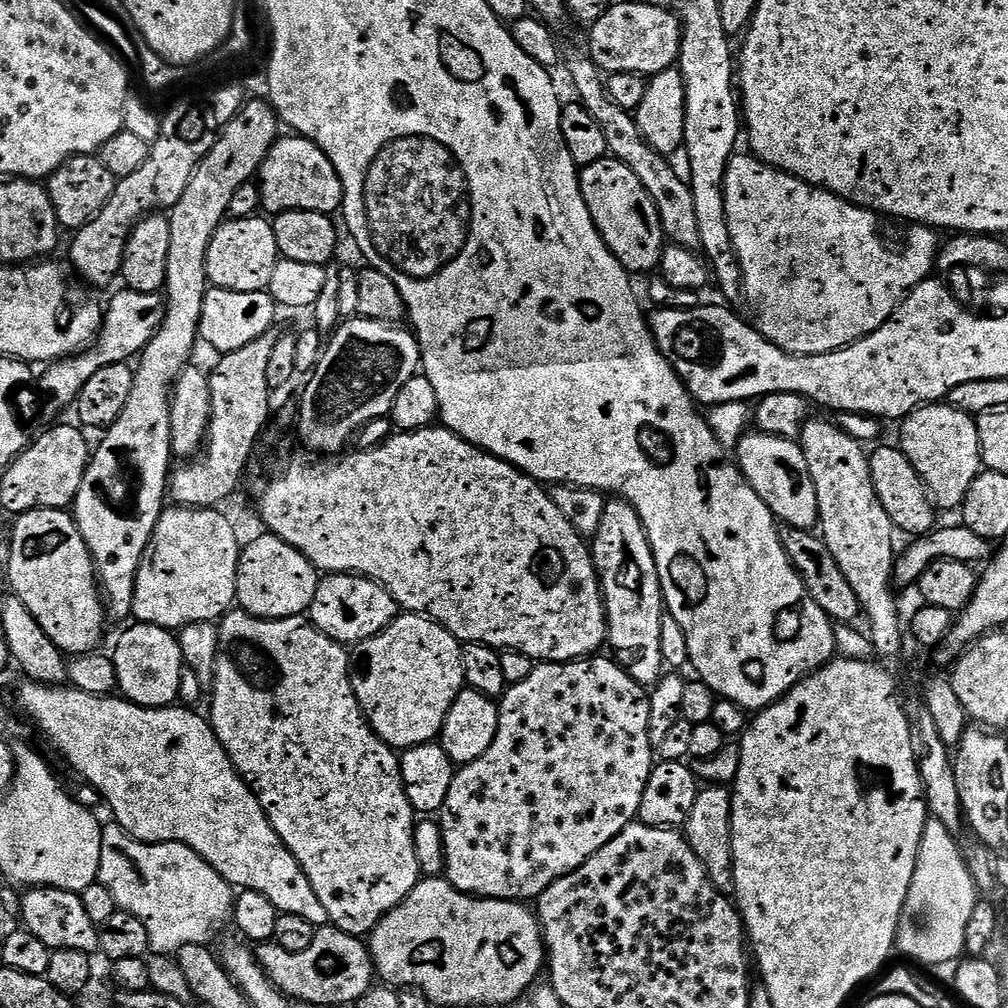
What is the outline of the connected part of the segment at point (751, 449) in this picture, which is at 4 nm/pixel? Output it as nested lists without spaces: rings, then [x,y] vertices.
[[[752,430],[740,437],[734,456],[748,485],[756,491],[758,498],[762,498],[762,502],[766,502],[777,521],[784,523],[785,520],[784,524],[793,528],[812,530],[817,527],[820,519],[818,494],[804,452],[796,440]]]

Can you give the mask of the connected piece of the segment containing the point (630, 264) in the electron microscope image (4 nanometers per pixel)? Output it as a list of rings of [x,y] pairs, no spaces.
[[[613,156],[604,157],[581,169],[580,189],[596,228],[620,264],[633,275],[655,271],[666,249],[666,235],[653,200],[632,169]]]

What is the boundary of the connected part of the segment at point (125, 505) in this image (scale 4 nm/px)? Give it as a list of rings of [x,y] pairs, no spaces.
[[[249,99],[244,107],[240,109],[239,114],[229,122],[226,127],[220,132],[218,142],[214,142],[214,146],[210,150],[210,154],[206,154],[206,158],[202,158],[202,162],[194,170],[194,174],[190,178],[190,186],[186,186],[185,192],[182,193],[182,198],[178,198],[178,202],[167,213],[168,228],[166,228],[166,235],[170,238],[170,254],[168,255],[168,262],[166,264],[166,278],[164,279],[164,288],[166,289],[166,311],[164,314],[164,321],[160,323],[159,328],[153,334],[146,347],[139,353],[140,368],[135,369],[136,377],[134,378],[134,386],[130,388],[130,399],[126,402],[126,406],[122,406],[122,414],[118,414],[115,422],[108,425],[104,436],[100,440],[100,445],[95,445],[94,451],[91,453],[91,460],[85,470],[85,476],[82,478],[81,488],[77,492],[76,501],[74,503],[74,519],[78,530],[82,534],[82,538],[86,542],[86,546],[90,550],[92,560],[96,564],[98,573],[98,583],[102,589],[103,595],[106,597],[106,608],[109,613],[112,612],[118,619],[129,619],[132,616],[132,603],[134,602],[134,594],[136,593],[136,575],[140,569],[140,564],[144,561],[144,551],[148,548],[148,543],[152,540],[152,535],[156,529],[156,524],[160,521],[160,515],[164,513],[166,507],[166,497],[169,495],[169,481],[170,473],[173,471],[174,453],[172,451],[172,431],[170,430],[170,416],[172,414],[172,394],[176,387],[176,379],[184,373],[184,369],[189,367],[189,360],[191,352],[194,350],[197,337],[200,335],[200,319],[202,318],[202,302],[206,298],[208,289],[210,287],[208,282],[208,275],[206,274],[206,250],[210,246],[210,242],[214,238],[216,231],[220,229],[221,224],[224,223],[226,217],[229,215],[228,207],[230,202],[234,199],[240,187],[249,183],[259,173],[260,167],[263,166],[265,158],[270,154],[270,150],[276,144],[278,137],[281,135],[282,125],[280,117],[277,115],[275,108],[267,99],[261,100]]]

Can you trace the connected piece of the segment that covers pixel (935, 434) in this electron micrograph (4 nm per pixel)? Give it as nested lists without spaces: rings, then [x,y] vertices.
[[[937,402],[914,409],[909,416],[904,417],[899,428],[898,447],[918,470],[936,506],[942,510],[959,509],[974,478],[982,471],[980,439],[975,419],[947,402]]]

